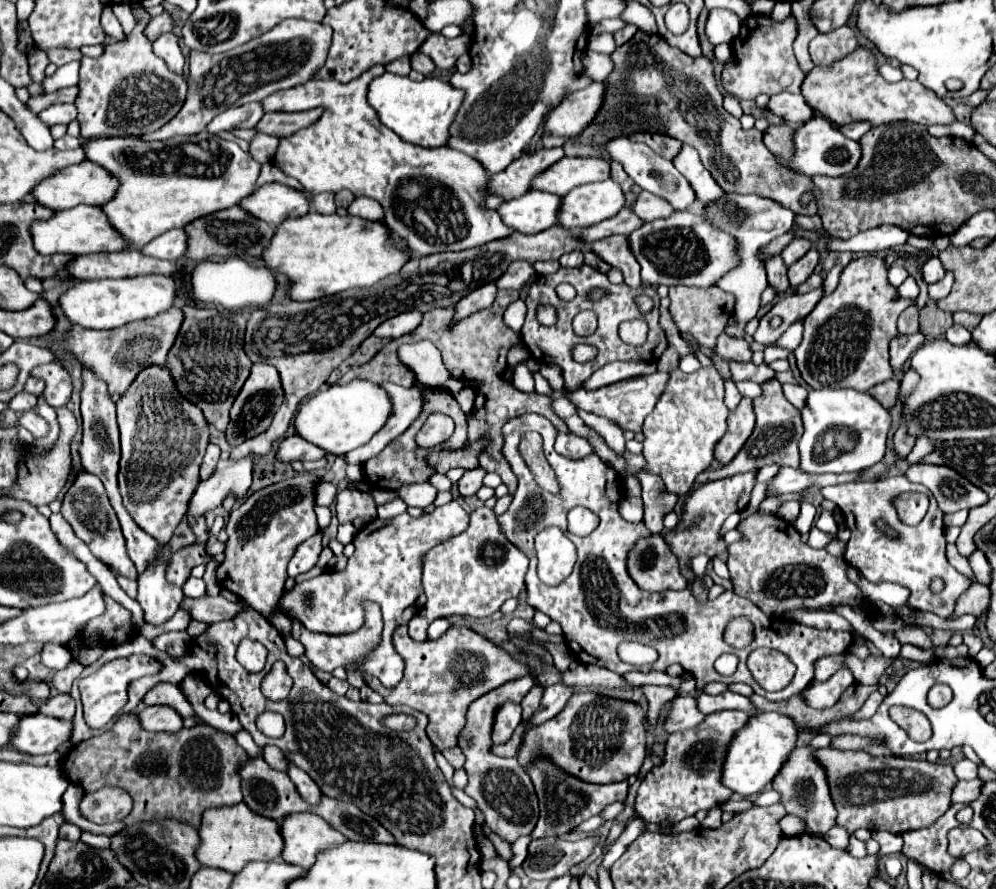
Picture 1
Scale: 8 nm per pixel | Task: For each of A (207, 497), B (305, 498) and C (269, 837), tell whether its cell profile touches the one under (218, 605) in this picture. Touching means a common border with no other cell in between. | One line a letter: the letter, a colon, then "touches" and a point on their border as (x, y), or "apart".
A: apart
B: touches (245, 601)
C: apart

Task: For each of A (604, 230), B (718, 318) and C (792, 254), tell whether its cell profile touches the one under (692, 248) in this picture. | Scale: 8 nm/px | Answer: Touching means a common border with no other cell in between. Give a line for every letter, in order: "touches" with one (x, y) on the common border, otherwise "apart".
A: touches (636, 229)
B: touches (692, 286)
C: apart

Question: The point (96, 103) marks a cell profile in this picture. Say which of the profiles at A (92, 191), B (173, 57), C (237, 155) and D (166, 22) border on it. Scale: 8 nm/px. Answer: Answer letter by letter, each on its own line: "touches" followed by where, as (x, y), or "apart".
A: apart
B: touches (165, 61)
C: touches (109, 136)
D: touches (145, 34)

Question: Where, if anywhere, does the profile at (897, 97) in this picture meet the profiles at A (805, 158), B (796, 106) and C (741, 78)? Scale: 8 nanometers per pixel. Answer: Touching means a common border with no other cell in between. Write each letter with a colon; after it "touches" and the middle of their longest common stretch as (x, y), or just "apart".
A: touches (827, 118)
B: touches (807, 102)
C: touches (801, 82)

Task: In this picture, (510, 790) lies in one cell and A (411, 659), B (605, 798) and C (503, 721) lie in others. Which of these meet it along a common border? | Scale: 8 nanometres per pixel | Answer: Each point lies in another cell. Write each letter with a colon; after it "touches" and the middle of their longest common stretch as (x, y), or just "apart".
A: touches (482, 695)
B: touches (536, 796)
C: touches (494, 718)

